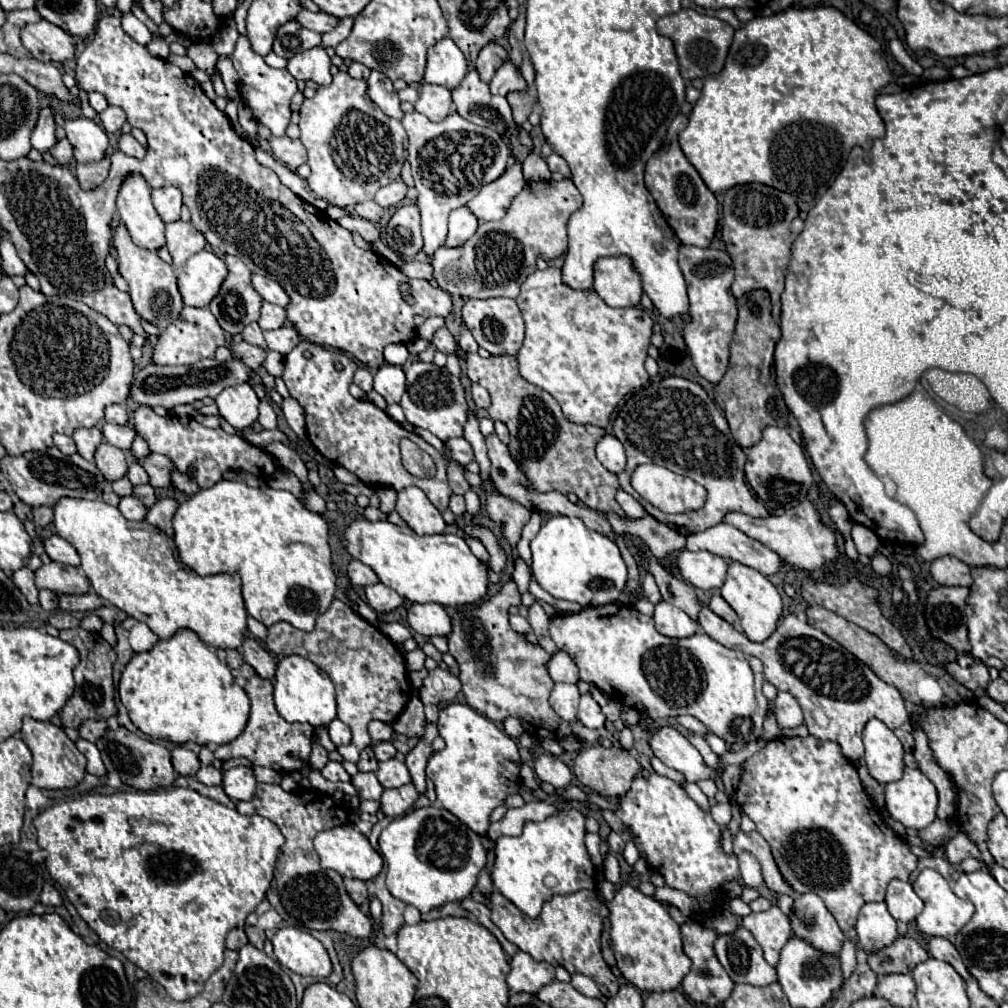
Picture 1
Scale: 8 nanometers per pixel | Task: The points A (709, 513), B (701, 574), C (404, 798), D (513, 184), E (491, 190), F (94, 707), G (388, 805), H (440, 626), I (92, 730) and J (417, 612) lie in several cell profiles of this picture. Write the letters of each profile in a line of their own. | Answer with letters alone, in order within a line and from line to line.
A
B
C G
D E
F
H J
I

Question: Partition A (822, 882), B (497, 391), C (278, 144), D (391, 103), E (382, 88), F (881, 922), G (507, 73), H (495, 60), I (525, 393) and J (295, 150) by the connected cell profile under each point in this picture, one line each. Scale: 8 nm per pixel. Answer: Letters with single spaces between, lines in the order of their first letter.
A
B I
C J
D E
F
G
H

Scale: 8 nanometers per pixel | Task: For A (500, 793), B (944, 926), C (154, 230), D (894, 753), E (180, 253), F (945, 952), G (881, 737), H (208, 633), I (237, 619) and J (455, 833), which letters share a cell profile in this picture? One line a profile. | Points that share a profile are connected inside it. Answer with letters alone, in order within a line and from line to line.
A
B
C
D G
E
F
H I
J

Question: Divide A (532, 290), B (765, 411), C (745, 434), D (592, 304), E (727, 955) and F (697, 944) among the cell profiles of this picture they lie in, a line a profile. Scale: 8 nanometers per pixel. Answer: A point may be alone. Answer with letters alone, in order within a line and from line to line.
A D
B C
E
F

